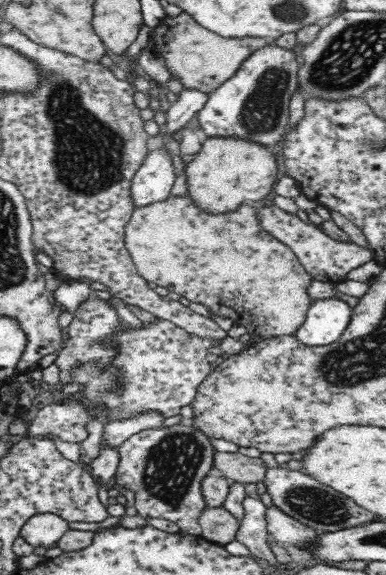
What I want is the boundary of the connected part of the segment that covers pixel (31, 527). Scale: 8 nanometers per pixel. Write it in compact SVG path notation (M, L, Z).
M53 513L33 515L19 535L33 547L49 548L54 546L65 532L70 530L69 522Z

